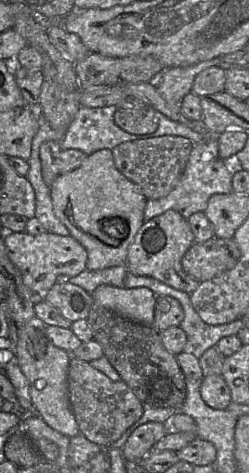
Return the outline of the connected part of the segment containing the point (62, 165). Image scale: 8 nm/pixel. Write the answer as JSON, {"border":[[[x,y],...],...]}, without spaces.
{"border":[[[47,141],[40,146],[43,180],[49,187],[61,174],[78,168],[87,155],[75,149],[61,150],[60,142]]]}

